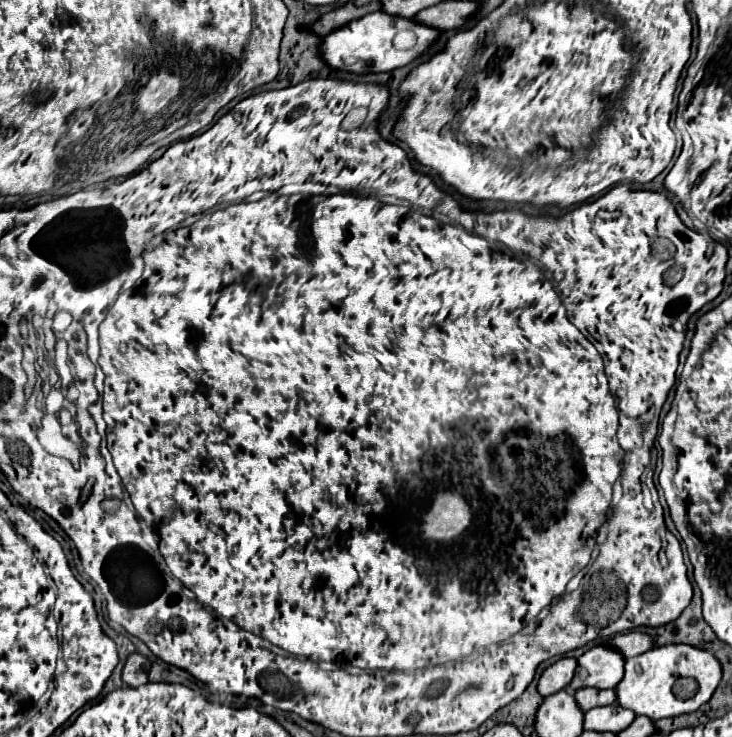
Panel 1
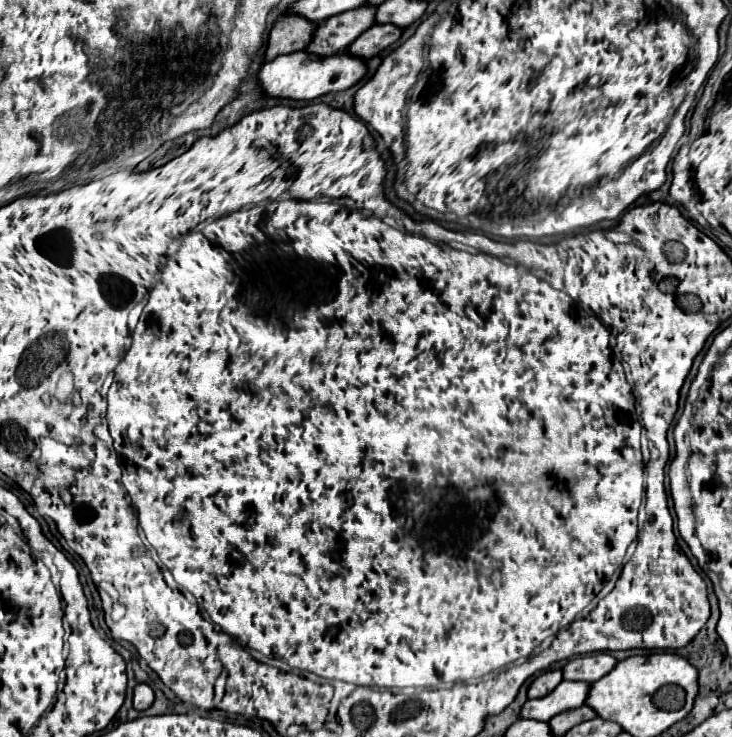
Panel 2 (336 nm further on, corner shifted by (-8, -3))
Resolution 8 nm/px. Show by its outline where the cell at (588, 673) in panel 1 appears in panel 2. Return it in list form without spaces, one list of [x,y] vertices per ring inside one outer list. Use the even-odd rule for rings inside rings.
[[[563,680],[551,694],[547,694],[541,700],[527,700],[521,708],[521,718],[533,718],[533,720],[551,720],[559,712],[573,710],[577,706],[583,706],[589,696],[589,682],[569,682]]]

